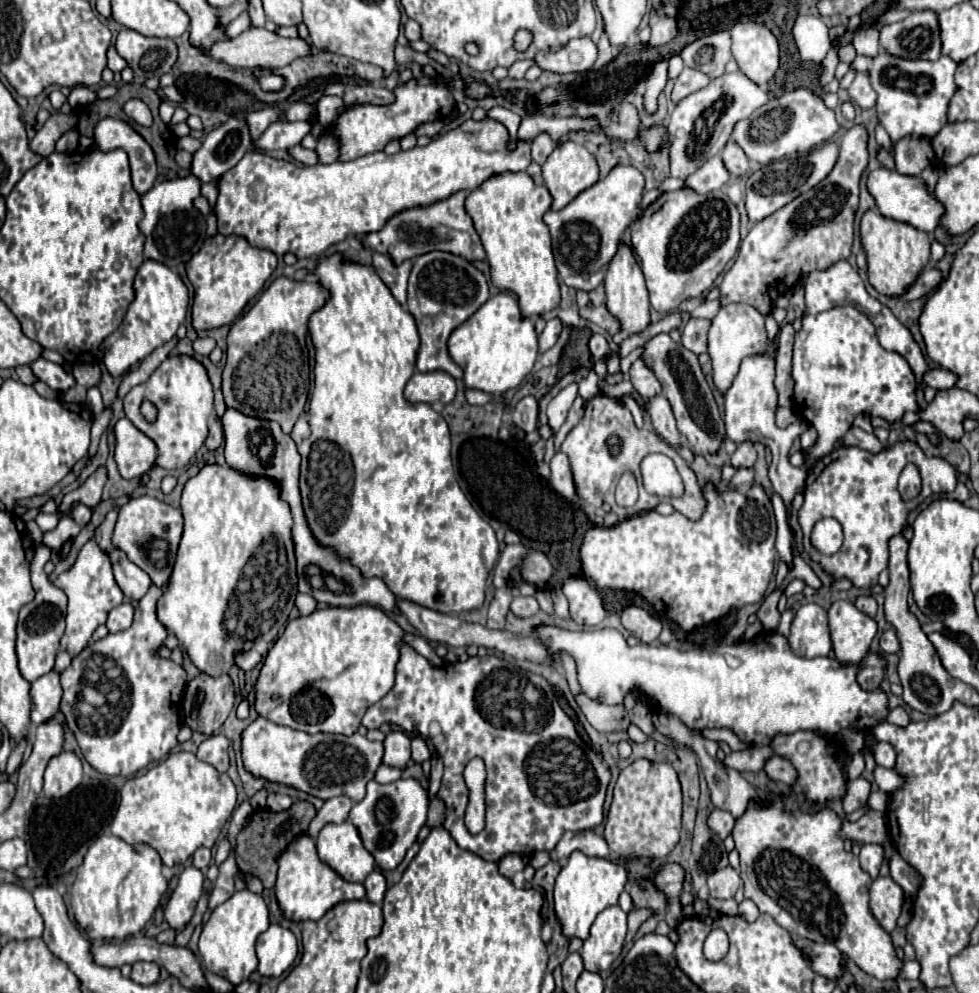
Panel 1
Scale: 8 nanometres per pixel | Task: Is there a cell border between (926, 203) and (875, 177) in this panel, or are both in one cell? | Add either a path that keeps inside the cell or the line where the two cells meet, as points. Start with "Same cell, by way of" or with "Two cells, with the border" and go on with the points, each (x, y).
Same cell, by way of (920, 213), (906, 211)

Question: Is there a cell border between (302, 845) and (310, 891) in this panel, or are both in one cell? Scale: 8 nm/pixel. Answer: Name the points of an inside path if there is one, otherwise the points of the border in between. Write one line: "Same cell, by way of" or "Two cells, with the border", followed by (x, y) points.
Same cell, by way of (313, 877)

